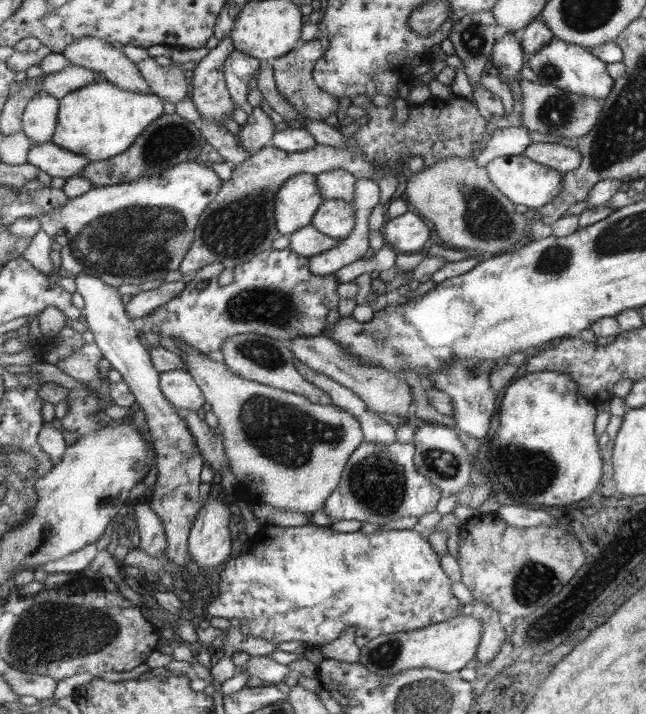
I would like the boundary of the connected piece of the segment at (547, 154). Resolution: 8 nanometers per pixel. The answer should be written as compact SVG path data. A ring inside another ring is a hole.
M531 141L522 155L548 168L558 169L561 173L577 170L583 160L579 149L550 142Z

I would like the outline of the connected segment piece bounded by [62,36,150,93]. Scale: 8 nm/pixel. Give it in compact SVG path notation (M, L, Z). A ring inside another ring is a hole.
M84 36L76 39L62 51L72 64L102 73L102 78L118 88L136 93L148 93L149 82L142 78L136 62L108 41Z

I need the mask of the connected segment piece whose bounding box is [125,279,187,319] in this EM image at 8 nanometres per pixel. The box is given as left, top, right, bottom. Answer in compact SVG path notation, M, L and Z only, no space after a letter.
M187 279L162 283L158 288L140 291L125 305L126 314L132 319L140 319L156 311L158 307L169 303L180 295L185 288Z

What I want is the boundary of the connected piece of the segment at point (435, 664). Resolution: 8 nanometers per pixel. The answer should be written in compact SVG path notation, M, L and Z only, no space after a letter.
M474 615L456 616L420 630L388 633L360 647L360 664L377 676L401 674L411 669L431 669L456 673L476 657L481 646L482 620Z

